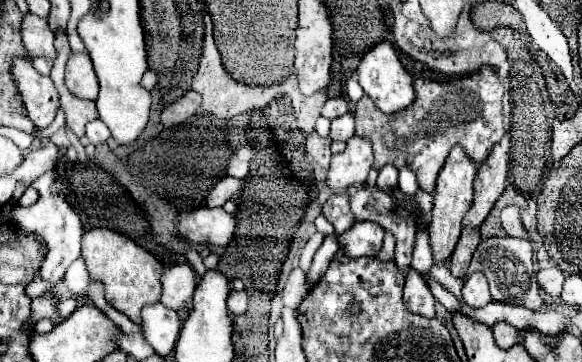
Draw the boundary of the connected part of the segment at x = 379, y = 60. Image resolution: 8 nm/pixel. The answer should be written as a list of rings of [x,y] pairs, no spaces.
[[[382,41],[376,47],[372,47],[360,61],[358,69],[356,69],[358,81],[364,89],[364,93],[376,103],[376,107],[384,113],[398,113],[402,109],[406,109],[412,101],[414,101],[414,89],[412,89],[412,77],[406,73],[406,69],[402,67],[396,49],[388,43]]]

